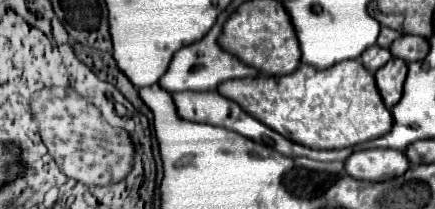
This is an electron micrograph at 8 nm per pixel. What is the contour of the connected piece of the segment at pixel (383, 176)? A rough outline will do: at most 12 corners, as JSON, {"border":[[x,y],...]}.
{"border":[[361,150],[345,160],[357,180],[385,182],[409,170],[399,150]]}

